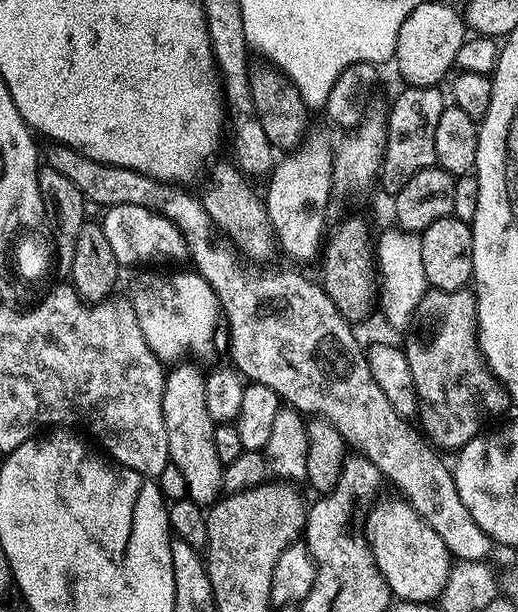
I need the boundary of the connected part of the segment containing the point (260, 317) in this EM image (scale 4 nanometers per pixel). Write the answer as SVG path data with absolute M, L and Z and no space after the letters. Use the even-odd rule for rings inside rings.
M55 146L55 147L52 147L52 149L53 149L52 152L49 153L48 156L46 153L46 156L45 156L46 163L53 170L57 170L57 174L65 174L65 178L69 178L69 182L73 182L73 186L77 186L77 190L81 190L81 194L83 195L84 201L86 201L86 203L88 205L100 204L100 206L101 206L100 209L103 209L103 210L112 208L113 206L133 206L134 204L136 204L137 206L145 206L149 210L153 210L157 214L161 214L165 218L169 218L169 222L173 222L173 226L177 226L177 230L181 230L181 234L183 235L183 237L185 238L185 242L187 243L187 254L188 254L190 263L192 263L192 262L195 263L195 264L192 264L194 271L198 272L199 275L203 276L205 278L205 282L209 282L209 286L213 286L213 290L217 294L217 298L219 299L219 306L221 309L221 316L222 316L222 319L225 321L225 328L226 328L226 324L227 324L228 330L231 331L231 360L230 360L230 363L232 365L234 365L234 367L239 369L239 372L241 373L241 375L244 378L246 378L248 381L250 381L250 383L253 383L253 384L264 384L265 386L269 386L269 390L273 390L277 395L279 395L280 401L282 401L282 403L284 405L291 407L292 409L296 410L297 412L299 412L301 414L306 414L309 416L318 416L318 417L324 418L324 419L330 421L331 424L335 425L338 432L341 433L341 435L343 436L344 441L350 447L351 447L351 445L355 446L356 448L354 448L354 449L358 453L361 453L362 455L367 456L369 458L369 460L371 462L373 462L373 464L375 466L377 466L379 472L382 473L384 479L388 483L390 483L390 481L393 482L402 491L400 493L404 496L404 499L407 500L407 502L409 504L411 504L414 507L414 509L417 510L417 512L419 514L421 514L421 516L423 518L425 518L425 520L427 521L429 526L433 527L433 530L436 530L437 536L439 538L441 538L443 543L445 543L447 551L449 553L451 553L451 555L454 559L457 559L458 561L469 561L469 560L486 561L488 559L489 556L487 556L487 555L490 554L491 548L493 549L493 541L492 541L491 537L489 537L485 534L485 530L481 530L481 526L477 526L477 522L473 522L473 514L469 514L469 510L467 510L465 507L465 504L461 502L460 495L459 495L459 493L457 493L454 473L450 470L448 463L446 466L446 464L438 456L438 454L440 455L440 453L436 449L433 449L434 451L431 450L419 438L419 436L415 432L414 428L410 425L411 422L406 417L403 417L403 416L397 414L397 412L394 410L393 406L390 405L389 398L385 398L385 394L382 392L381 386L377 386L377 382L373 382L373 374L369 370L369 362L367 361L367 354L366 354L364 345L362 345L362 346L359 345L359 340L357 337L355 337L354 330L351 329L354 327L352 327L352 325L348 322L348 320L342 314L340 314L340 312L337 310L337 306L333 306L333 302L329 298L329 294L327 293L327 291L325 291L325 289L323 288L322 283L315 281L315 284L314 284L314 282L311 281L309 277L302 276L302 274L299 272L290 272L290 270L287 268L263 268L263 267L267 267L267 266L260 266L258 263L252 262L250 259L245 258L243 252L241 252L238 248L235 247L235 245L234 245L233 241L230 239L230 237L228 237L227 235L224 235L222 232L220 232L219 228L215 225L213 218L211 218L209 216L209 214L207 213L207 211L205 210L205 206L203 205L202 199L200 199L200 197L198 195L196 195L196 193L194 196L193 193L186 192L186 190L183 189L186 187L180 186L178 183L172 182L170 180L158 180L157 178L150 176L149 174L141 174L137 170L129 170L128 168L122 168L121 166L113 166L112 164L102 164L101 162L97 162L93 158L85 158L85 154L81 154L80 152L75 152L74 150L72 150L72 148L68 148L66 146Z

